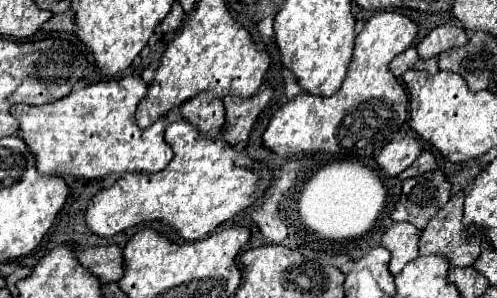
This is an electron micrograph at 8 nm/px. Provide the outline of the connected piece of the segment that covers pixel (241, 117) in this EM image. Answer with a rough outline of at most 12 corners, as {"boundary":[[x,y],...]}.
{"boundary":[[264,85],[256,95],[224,97],[226,141],[246,143],[260,111],[274,95]]}

